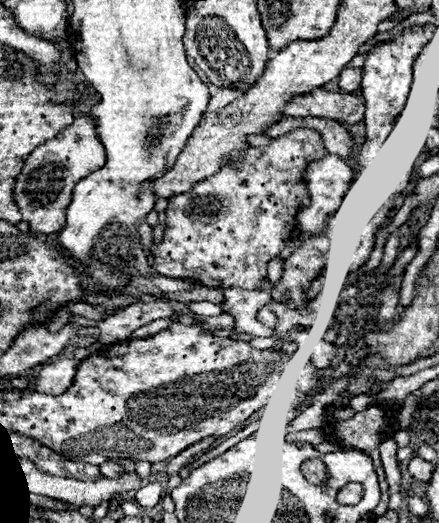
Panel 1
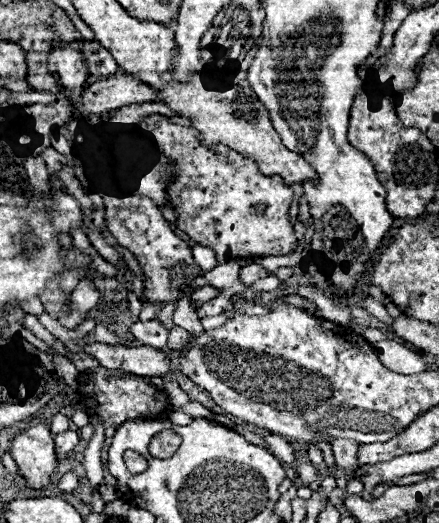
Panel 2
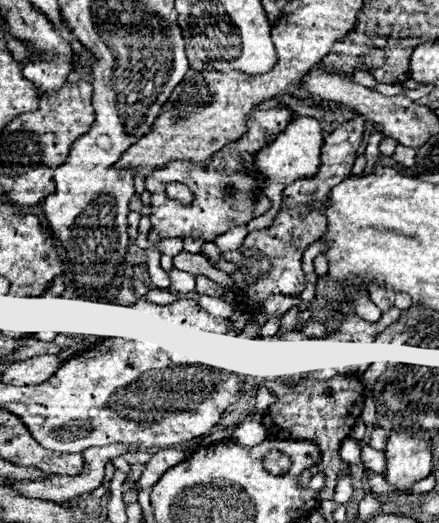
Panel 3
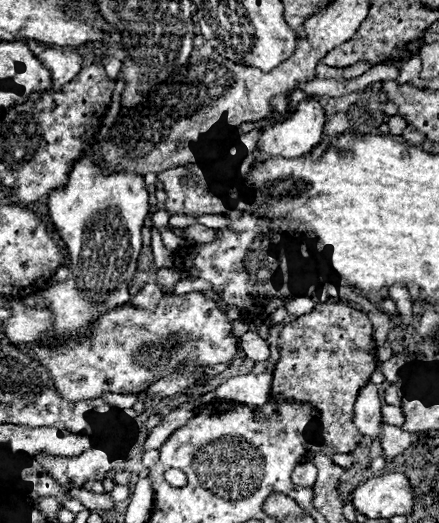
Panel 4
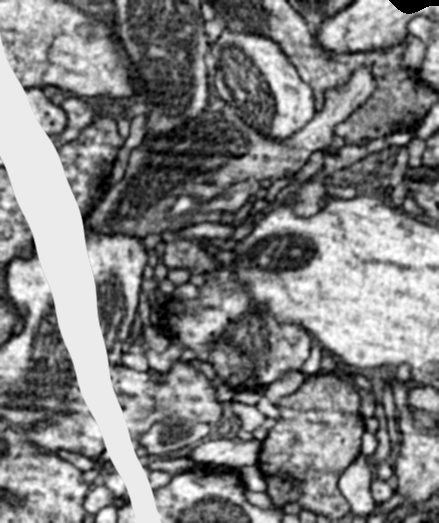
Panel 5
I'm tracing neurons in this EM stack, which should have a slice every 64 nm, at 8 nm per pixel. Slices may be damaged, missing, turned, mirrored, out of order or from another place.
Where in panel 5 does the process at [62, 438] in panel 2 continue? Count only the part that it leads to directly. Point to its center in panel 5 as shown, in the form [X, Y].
[381, 491]

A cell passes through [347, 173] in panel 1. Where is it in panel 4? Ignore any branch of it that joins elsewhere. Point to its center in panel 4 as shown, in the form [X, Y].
[303, 132]

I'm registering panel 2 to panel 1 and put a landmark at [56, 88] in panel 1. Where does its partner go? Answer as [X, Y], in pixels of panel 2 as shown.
[400, 65]

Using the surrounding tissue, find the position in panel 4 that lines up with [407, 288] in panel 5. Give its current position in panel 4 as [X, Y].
[413, 213]

